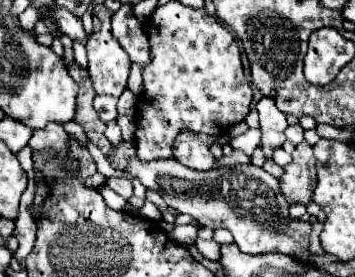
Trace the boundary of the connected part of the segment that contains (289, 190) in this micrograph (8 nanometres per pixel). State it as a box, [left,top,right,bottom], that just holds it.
[279,142,317,204]

